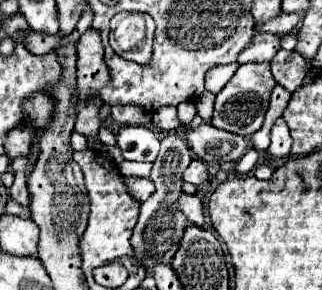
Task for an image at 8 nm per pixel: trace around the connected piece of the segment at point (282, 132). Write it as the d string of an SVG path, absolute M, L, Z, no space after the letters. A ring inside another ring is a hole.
M280 117L280 119L274 121L274 125L270 129L270 147L268 147L268 153L272 157L286 157L286 155L290 155L290 145L292 145L292 139L290 139L288 125Z

